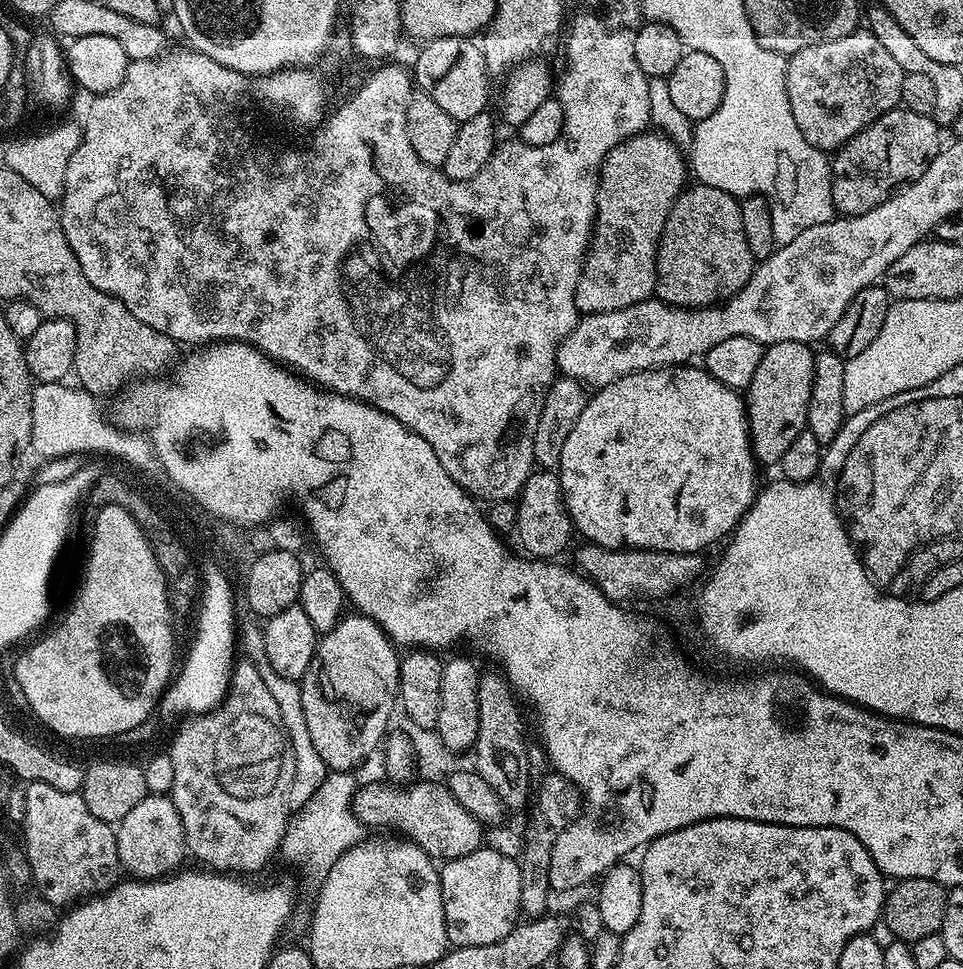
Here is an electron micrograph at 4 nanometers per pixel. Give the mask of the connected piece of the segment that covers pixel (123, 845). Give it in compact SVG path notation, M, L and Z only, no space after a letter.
M149 794L122 818L114 828L118 842L120 867L129 877L138 880L159 880L175 873L186 857L182 818L174 806L171 795Z

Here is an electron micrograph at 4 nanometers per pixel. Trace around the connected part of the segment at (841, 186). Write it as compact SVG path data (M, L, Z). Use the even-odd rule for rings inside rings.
M897 106L870 122L854 138L835 149L832 165L832 207L840 216L861 216L886 202L892 193L911 184L940 152L941 125L931 116Z

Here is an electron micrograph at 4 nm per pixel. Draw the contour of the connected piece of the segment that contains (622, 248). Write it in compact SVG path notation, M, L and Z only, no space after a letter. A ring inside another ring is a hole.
M645 130L638 135L615 144L600 167L600 181L596 187L596 222L592 238L580 268L580 281L576 284L576 311L580 314L609 312L649 299L656 290L656 251L666 218L680 193L686 187L686 156L668 136L656 130Z

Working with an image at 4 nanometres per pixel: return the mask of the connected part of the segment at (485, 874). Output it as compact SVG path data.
M482 846L478 850L474 850L470 854L466 854L457 860L447 861L439 869L440 885L442 886L442 902L444 903L444 913L446 914L446 930L448 931L448 939L457 948L462 946L486 946L490 942L498 942L502 938L506 938L506 934L510 934L510 930L515 928L518 921L521 919L520 911L520 866L517 861L505 860L502 854L498 854L498 850Z

